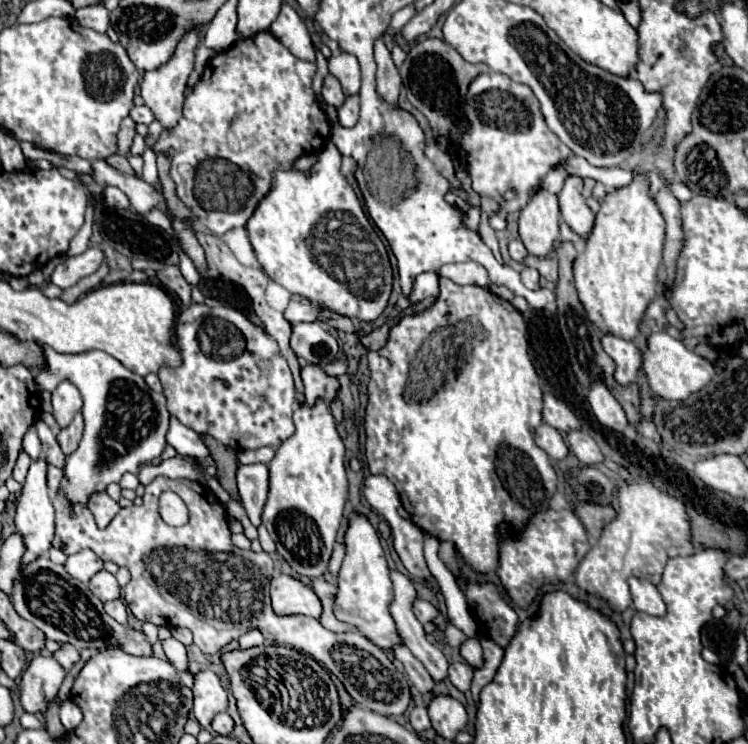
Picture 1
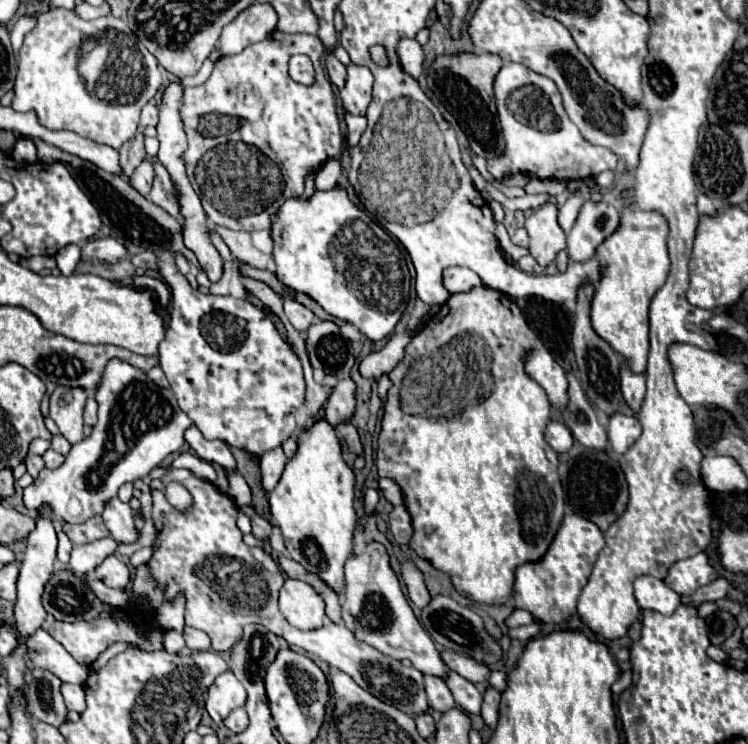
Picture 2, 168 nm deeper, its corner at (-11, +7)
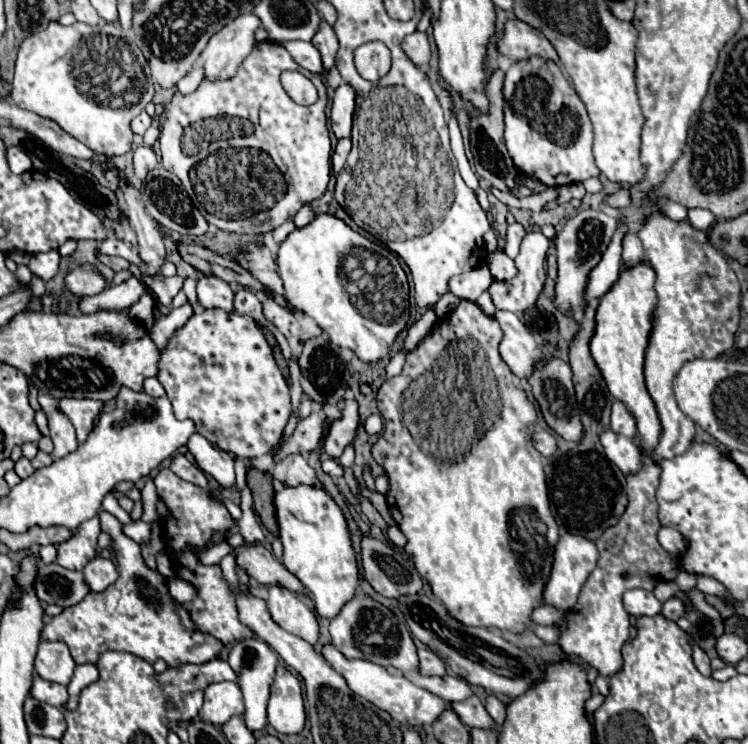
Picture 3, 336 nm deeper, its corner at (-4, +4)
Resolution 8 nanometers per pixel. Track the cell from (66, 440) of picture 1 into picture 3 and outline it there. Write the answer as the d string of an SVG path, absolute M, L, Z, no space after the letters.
M62 398L60 400L60 410L64 414L68 414L68 418L72 420L72 424L76 428L78 442L86 440L88 432L94 426L94 418L100 414L100 408L102 408L100 400L90 400L90 398L84 398L84 400Z

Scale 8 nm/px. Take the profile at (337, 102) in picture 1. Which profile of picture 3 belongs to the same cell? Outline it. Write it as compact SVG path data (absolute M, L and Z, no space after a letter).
M284 42L284 46L288 48L288 52L292 54L292 58L294 58L302 68L326 76L326 70L324 70L320 52L318 52L310 42Z

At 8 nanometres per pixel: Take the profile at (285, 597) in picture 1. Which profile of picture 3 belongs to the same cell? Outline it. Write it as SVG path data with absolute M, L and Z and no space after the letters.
M270 586L266 604L272 620L278 626L282 626L294 636L308 640L310 644L316 644L318 640L316 616L296 594L282 586Z

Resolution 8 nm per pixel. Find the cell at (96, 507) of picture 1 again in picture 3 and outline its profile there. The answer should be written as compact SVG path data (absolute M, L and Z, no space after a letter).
M100 510L98 518L102 530L112 538L120 576L114 586L98 594L88 594L76 606L70 606L62 614L54 616L44 626L42 640L64 642L70 648L76 664L96 662L106 650L130 652L150 664L162 658L168 662L168 666L180 666L186 662L202 664L204 660L216 658L222 644L208 634L198 634L196 628L192 628L188 610L170 600L164 576L144 564L140 556L140 544L122 532L122 524L110 512Z

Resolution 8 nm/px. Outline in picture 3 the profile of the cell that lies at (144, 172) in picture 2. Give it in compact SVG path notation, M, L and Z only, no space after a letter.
M148 146L136 148L136 152L134 152L134 174L138 180L144 180L146 174L156 168L156 164L158 164L158 158L156 158L152 148L148 148Z

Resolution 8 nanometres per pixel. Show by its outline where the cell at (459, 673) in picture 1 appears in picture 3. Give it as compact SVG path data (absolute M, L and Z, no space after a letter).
M422 648L418 650L420 656L420 672L424 676L444 676L446 674L446 664L442 658L438 658L432 650Z

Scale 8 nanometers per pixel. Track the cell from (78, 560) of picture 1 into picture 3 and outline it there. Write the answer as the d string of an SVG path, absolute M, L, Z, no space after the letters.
M94 516L92 520L80 524L80 528L74 532L72 538L56 546L58 548L56 562L68 570L80 572L96 556L98 536L100 536L100 522L98 516Z

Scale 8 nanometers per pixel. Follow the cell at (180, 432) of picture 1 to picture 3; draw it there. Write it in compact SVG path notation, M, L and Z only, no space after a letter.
M196 432L190 436L186 446L202 472L210 474L224 488L234 486L234 456L230 452L212 446Z

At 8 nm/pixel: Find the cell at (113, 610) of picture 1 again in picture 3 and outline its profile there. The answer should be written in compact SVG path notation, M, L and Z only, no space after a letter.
M38 564L36 594L46 604L60 604L64 608L78 604L90 592L82 572L60 568L60 564Z

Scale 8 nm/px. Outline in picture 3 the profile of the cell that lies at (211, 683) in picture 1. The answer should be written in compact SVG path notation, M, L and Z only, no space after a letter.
M216 682L204 692L204 706L200 708L200 718L214 726L222 726L232 716L244 712L242 692L236 682Z

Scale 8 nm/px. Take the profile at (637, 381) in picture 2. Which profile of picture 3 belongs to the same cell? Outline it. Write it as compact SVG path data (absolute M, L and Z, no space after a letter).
M614 400L614 404L612 404L610 428L614 432L620 432L620 434L628 436L628 438L634 438L634 434L636 434L636 420L634 420L632 412L620 400Z

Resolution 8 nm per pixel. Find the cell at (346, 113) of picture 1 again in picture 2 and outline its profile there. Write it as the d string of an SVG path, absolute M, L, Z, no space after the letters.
M347 115L345 123L347 123L347 147L355 147L359 143L361 133L367 127L367 119L365 117L355 117L355 115Z

